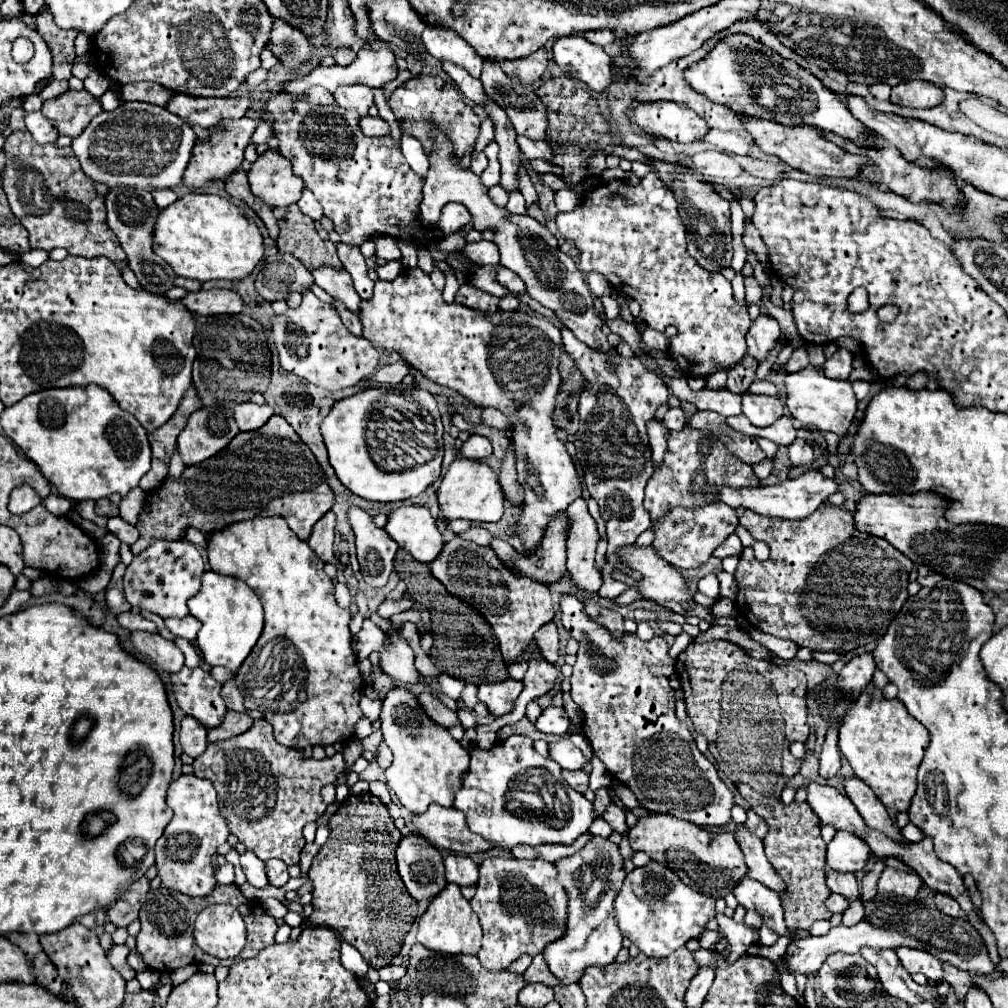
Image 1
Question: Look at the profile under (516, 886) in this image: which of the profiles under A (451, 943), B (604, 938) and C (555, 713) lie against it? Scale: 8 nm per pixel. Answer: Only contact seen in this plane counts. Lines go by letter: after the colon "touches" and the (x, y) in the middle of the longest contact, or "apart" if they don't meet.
A: touches (480, 925)
B: touches (566, 907)
C: apart

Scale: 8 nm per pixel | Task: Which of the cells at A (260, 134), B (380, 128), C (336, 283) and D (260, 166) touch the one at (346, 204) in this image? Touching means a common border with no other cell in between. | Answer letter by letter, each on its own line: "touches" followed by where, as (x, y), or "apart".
A: touches (272, 124)
B: touches (369, 135)
C: apart
D: touches (292, 166)

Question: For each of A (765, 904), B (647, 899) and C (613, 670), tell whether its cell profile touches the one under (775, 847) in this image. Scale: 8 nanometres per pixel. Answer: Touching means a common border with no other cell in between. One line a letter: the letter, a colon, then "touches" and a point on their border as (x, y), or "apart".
A: touches (784, 914)
B: apart
C: touches (690, 728)

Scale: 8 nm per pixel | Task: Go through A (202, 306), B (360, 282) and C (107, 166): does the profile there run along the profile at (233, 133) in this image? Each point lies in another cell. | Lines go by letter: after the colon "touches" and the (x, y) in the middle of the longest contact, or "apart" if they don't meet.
A: apart
B: apart
C: touches (190, 159)

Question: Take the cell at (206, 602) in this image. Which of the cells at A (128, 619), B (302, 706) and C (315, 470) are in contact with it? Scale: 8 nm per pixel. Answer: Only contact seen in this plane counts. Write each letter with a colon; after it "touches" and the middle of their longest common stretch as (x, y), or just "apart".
A: apart
B: touches (259, 602)
C: apart

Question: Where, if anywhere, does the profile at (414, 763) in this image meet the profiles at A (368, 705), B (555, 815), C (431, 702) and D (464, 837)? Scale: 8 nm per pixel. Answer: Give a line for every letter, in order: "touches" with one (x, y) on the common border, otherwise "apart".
A: touches (380, 708)
B: touches (461, 777)
C: touches (429, 715)
D: touches (430, 804)

